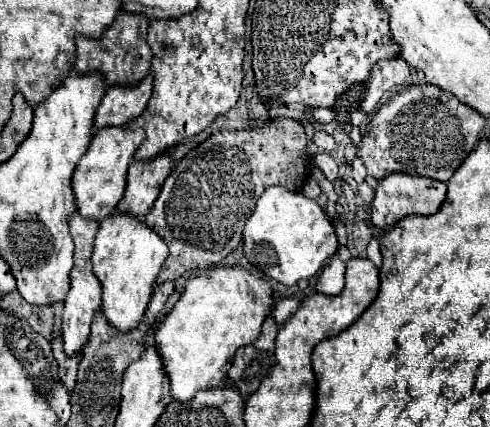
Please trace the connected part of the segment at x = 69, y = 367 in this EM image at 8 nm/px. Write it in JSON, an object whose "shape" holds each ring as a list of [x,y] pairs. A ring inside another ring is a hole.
{"shape":[[[58,337],[58,339],[52,341],[52,349],[54,349],[54,357],[58,361],[58,377],[62,379],[64,389],[68,389],[68,393],[72,393],[72,389],[76,385],[76,369],[78,369],[80,355],[68,359],[66,353],[64,353],[64,349],[62,349],[62,337]]]}

